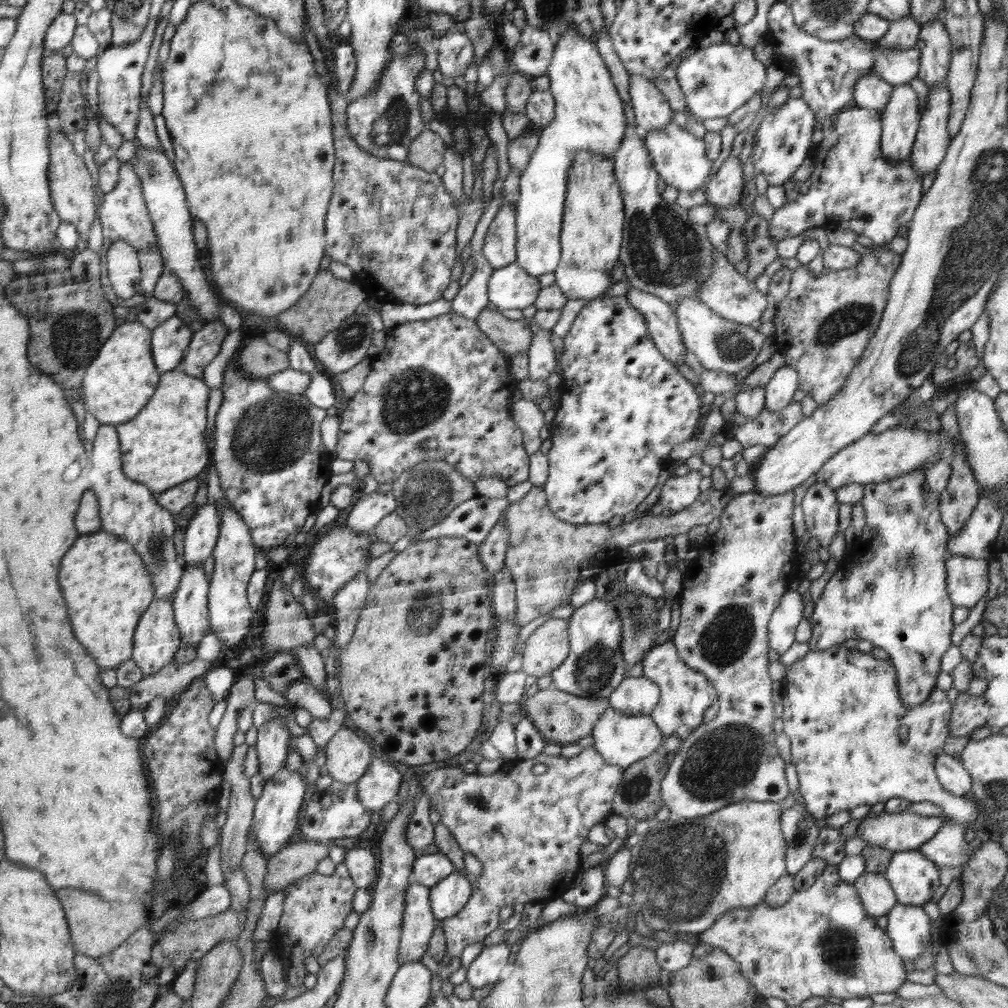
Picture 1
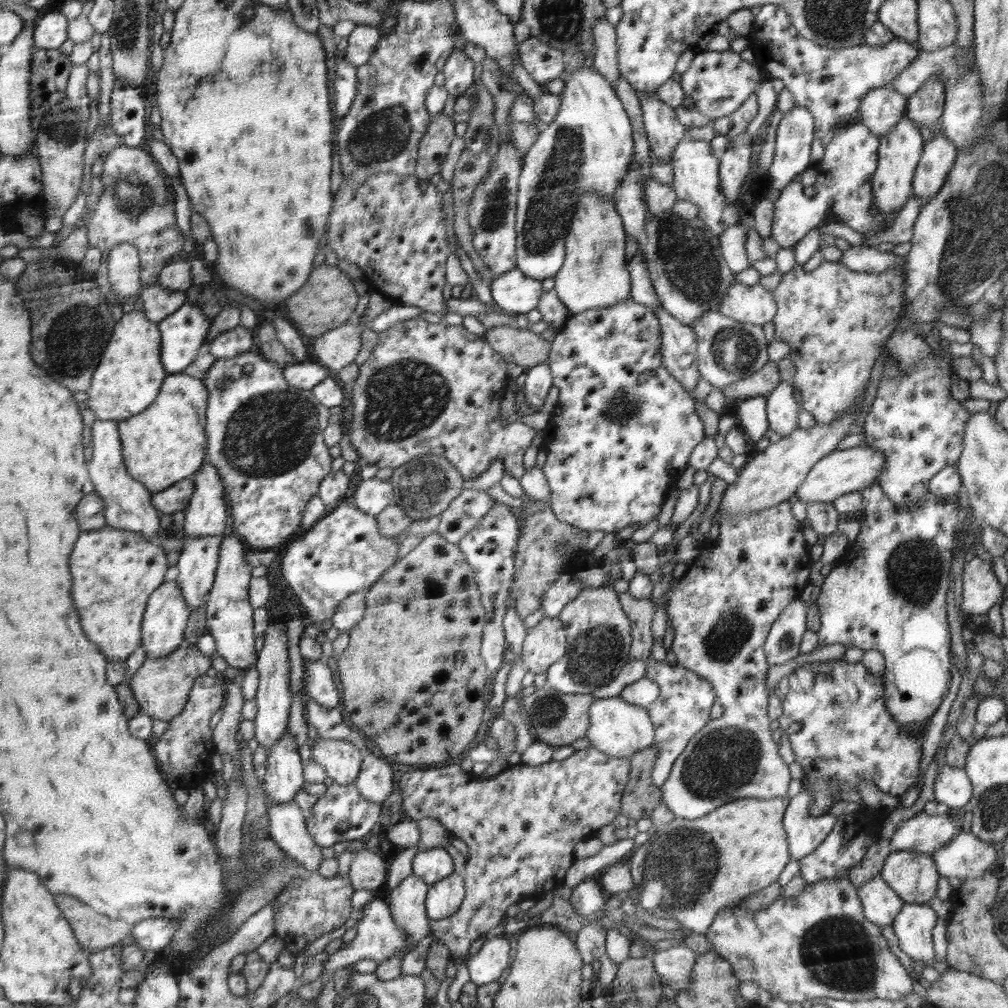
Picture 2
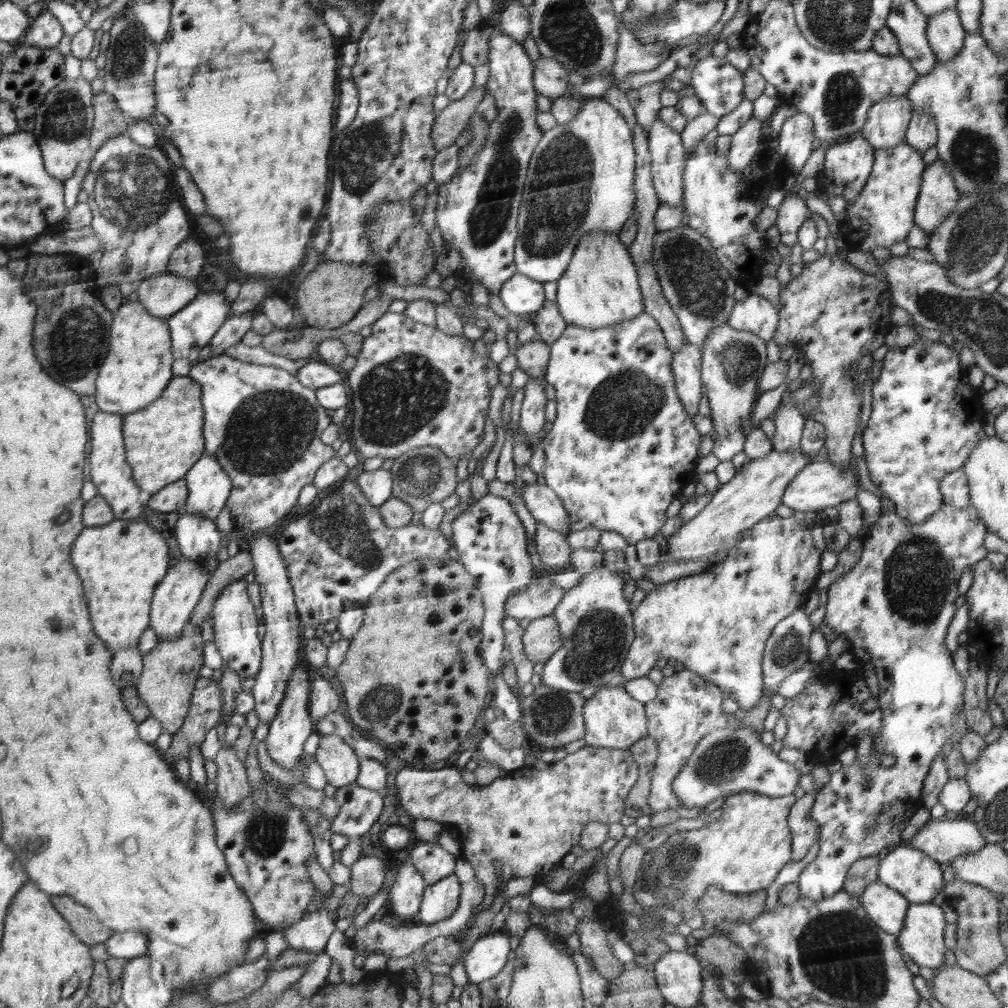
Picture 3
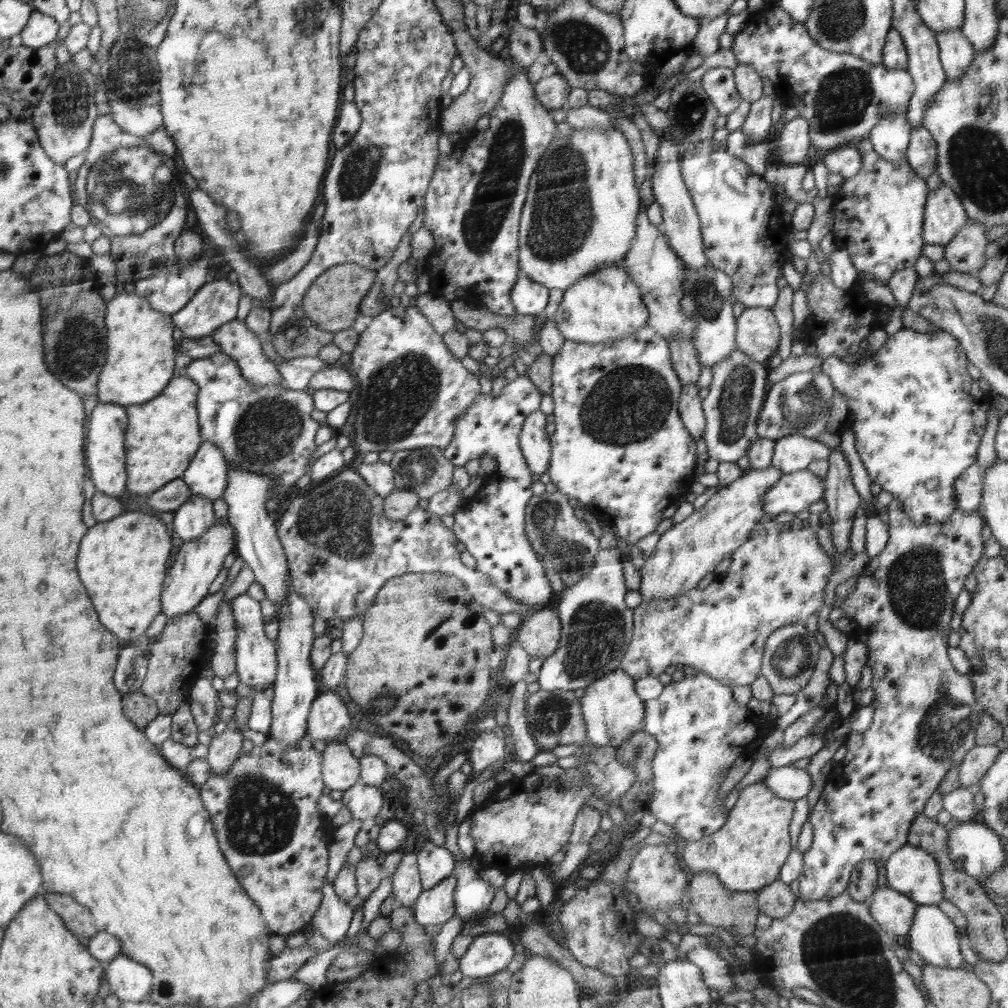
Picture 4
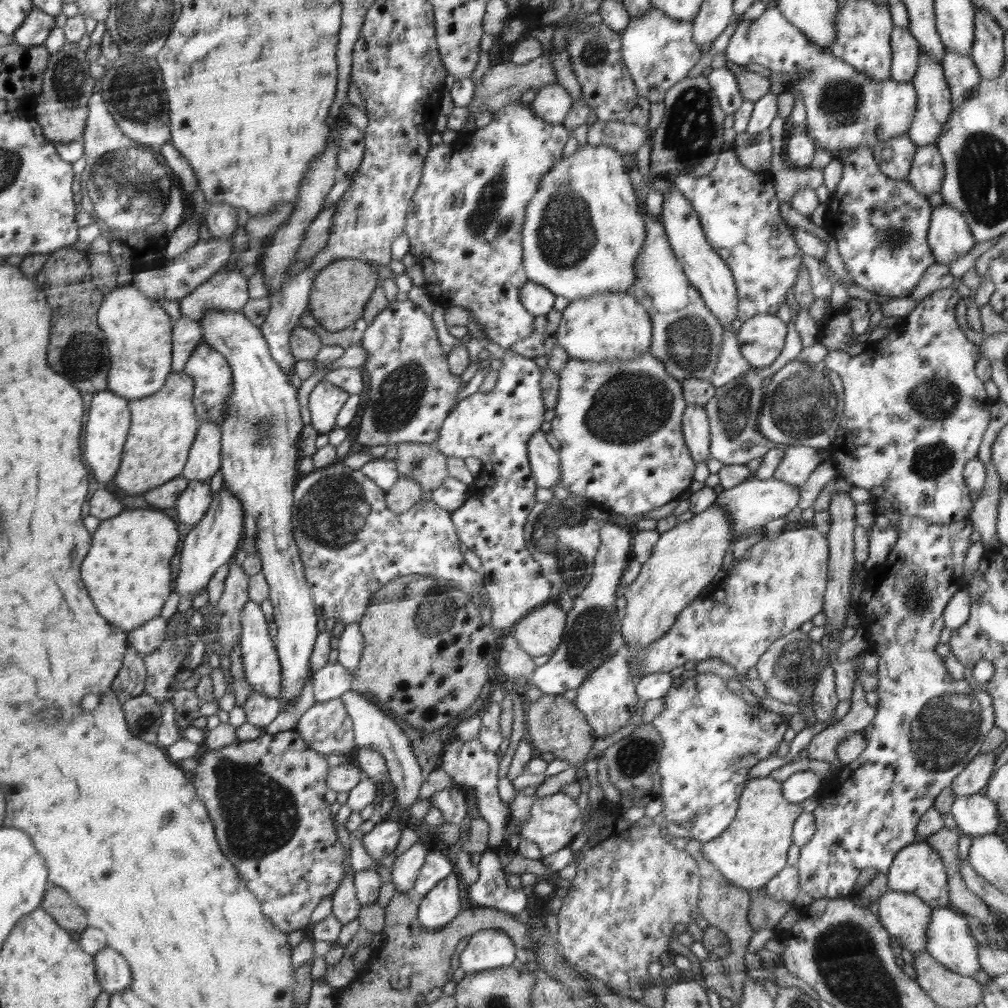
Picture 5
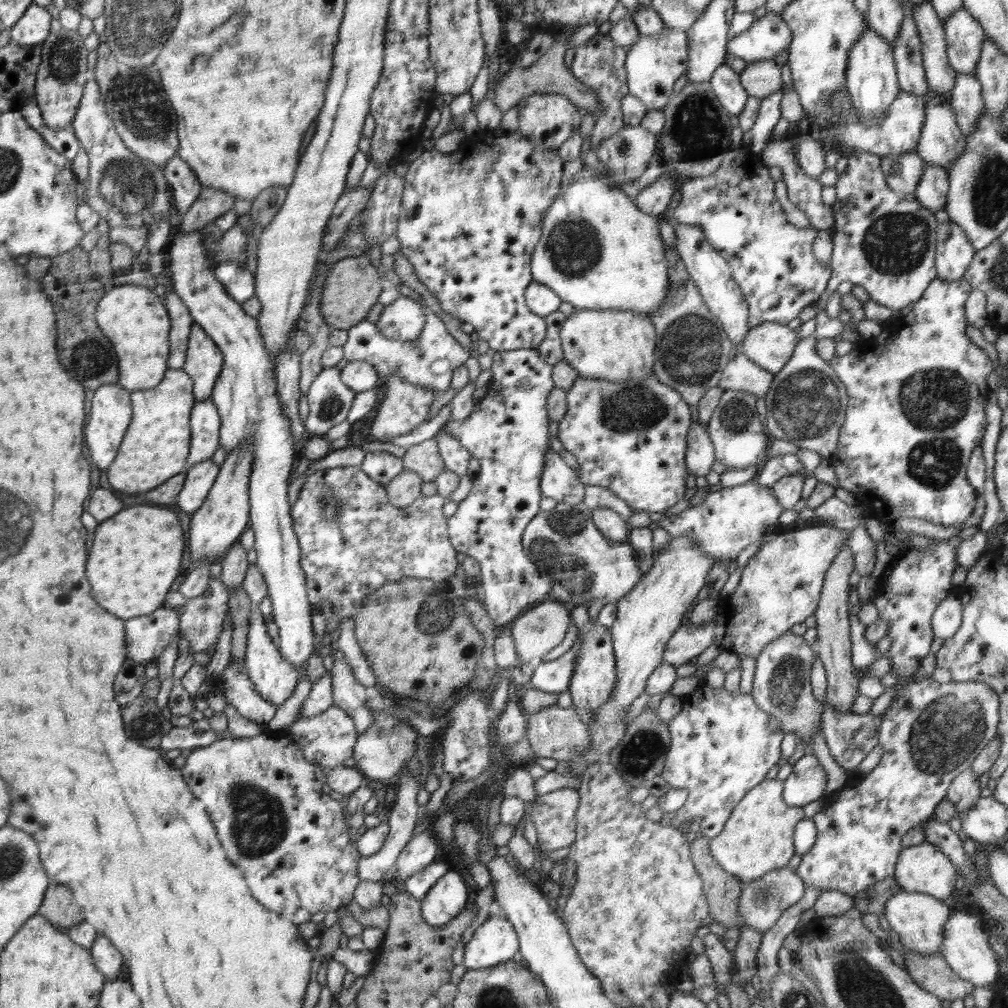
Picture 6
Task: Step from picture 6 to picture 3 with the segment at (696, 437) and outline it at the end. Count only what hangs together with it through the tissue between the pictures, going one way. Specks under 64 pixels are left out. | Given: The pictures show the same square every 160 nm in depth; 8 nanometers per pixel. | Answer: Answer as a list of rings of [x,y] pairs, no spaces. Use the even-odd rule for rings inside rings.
[[[687,340],[674,352],[671,364],[678,398],[690,418],[699,413],[698,403],[703,396],[701,356],[701,349]]]

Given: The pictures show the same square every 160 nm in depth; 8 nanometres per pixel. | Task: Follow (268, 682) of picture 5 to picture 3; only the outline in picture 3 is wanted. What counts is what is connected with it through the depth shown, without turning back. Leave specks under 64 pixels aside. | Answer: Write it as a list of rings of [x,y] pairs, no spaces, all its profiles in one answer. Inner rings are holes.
[[[244,578],[230,583],[220,593],[220,597],[216,598],[210,614],[213,620],[214,643],[222,656],[223,666],[238,673],[242,679],[257,676],[264,656],[264,652],[260,652],[260,638],[256,636],[256,630],[258,630],[256,612],[254,612],[252,600],[248,600],[248,594]]]

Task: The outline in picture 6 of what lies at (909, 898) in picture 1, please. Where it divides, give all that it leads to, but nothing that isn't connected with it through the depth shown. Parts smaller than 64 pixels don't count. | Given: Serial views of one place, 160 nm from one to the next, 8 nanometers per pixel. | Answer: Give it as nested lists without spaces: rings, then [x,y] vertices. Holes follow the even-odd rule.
[[[926,842],[906,847],[901,851],[894,876],[902,891],[924,893],[943,902],[946,902],[956,886],[955,864],[950,862],[948,856],[937,846]]]

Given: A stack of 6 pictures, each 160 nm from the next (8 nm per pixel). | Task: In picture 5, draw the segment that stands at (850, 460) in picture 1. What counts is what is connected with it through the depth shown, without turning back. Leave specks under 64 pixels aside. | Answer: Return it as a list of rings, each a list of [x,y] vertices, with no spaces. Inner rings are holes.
[[[774,477],[761,481],[756,478],[748,478],[744,483],[731,489],[724,489],[715,500],[719,508],[723,508],[733,524],[733,542],[742,538],[744,532],[750,532],[756,526],[764,526],[774,518],[785,517],[800,498],[800,486],[794,486],[782,482]]]

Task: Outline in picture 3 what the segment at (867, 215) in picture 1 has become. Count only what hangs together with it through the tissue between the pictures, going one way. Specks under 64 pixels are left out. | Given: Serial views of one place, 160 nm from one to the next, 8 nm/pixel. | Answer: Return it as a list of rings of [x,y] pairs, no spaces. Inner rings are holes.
[[[861,132],[852,134],[846,140],[826,145],[821,152],[824,160],[822,190],[826,190],[830,196],[843,196],[847,202],[855,201],[872,172],[874,153],[874,147],[863,138]],[[796,190],[786,193],[786,197],[777,211],[775,225],[780,232],[780,242],[792,248],[797,243],[800,225],[806,219],[810,219],[811,211],[806,201],[798,196]]]

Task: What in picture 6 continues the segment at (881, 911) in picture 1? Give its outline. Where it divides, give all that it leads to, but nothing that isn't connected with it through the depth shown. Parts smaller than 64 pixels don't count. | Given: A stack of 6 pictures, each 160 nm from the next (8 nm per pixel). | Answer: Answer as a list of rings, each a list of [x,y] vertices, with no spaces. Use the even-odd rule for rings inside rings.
[[[902,890],[886,901],[883,910],[891,930],[898,932],[905,949],[912,949],[924,955],[939,954],[945,939],[943,937],[944,925],[951,911],[947,902],[924,893]]]

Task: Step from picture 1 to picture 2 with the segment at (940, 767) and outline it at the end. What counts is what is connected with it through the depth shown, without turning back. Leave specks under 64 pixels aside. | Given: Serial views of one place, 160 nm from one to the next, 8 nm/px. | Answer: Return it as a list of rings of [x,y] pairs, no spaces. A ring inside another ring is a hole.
[[[945,764],[942,770],[938,770],[938,775],[934,781],[934,800],[946,804],[951,812],[959,814],[962,807],[968,804],[972,796],[973,786],[966,771],[962,768],[948,766]]]

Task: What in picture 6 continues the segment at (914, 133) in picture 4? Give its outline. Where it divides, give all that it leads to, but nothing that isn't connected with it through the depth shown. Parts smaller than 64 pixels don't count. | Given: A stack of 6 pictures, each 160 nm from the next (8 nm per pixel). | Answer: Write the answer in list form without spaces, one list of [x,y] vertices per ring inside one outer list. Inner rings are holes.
[[[925,165],[922,179],[915,190],[918,202],[933,213],[946,206],[949,179],[946,170],[934,165]]]

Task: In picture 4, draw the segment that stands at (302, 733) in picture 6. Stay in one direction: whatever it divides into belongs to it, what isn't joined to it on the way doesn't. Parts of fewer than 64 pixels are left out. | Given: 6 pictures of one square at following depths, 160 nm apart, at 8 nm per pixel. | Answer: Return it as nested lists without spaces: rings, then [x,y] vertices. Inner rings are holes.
[[[323,691],[317,696],[310,710],[309,739],[339,740],[345,742],[346,735],[351,729],[352,721],[340,695],[335,691]]]

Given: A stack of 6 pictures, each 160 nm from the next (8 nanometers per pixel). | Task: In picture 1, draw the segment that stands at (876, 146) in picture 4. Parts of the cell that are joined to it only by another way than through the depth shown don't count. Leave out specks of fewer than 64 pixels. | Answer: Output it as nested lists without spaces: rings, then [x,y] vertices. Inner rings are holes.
[[[870,71],[866,76],[861,76],[854,87],[854,105],[874,109],[881,113],[886,109],[886,102],[890,100],[893,85],[882,80],[876,73]]]

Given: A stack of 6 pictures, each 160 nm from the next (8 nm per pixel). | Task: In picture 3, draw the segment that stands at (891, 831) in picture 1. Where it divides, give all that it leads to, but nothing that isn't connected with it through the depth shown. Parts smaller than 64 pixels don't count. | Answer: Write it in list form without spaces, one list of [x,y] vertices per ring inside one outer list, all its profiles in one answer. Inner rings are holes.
[[[968,816],[961,820],[931,819],[907,844],[928,854],[938,863],[952,863],[956,857],[980,851],[989,842]]]

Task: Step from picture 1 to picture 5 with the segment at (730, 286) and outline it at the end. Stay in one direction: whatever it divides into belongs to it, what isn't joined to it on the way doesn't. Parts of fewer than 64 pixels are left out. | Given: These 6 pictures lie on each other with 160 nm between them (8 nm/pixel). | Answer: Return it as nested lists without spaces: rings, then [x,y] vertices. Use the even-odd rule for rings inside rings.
[[[772,314],[746,319],[737,334],[742,356],[756,368],[770,366],[785,345],[787,324]]]

